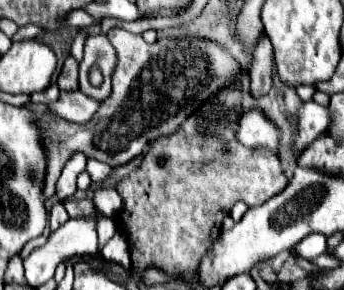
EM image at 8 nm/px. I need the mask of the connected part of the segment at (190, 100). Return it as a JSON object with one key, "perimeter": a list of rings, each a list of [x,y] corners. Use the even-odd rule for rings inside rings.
{"perimeter":[[[111,29],[107,33],[111,45],[117,49],[117,69],[113,73],[113,91],[101,103],[101,109],[85,125],[57,119],[45,103],[27,103],[25,109],[33,111],[35,123],[43,135],[43,151],[47,157],[43,197],[55,195],[55,181],[71,153],[81,151],[87,157],[111,163],[111,167],[123,165],[141,155],[147,143],[159,135],[173,133],[195,107],[213,97],[221,87],[235,81],[237,61],[213,41],[193,39],[159,39],[147,45],[141,35],[127,33],[123,29]]]}

